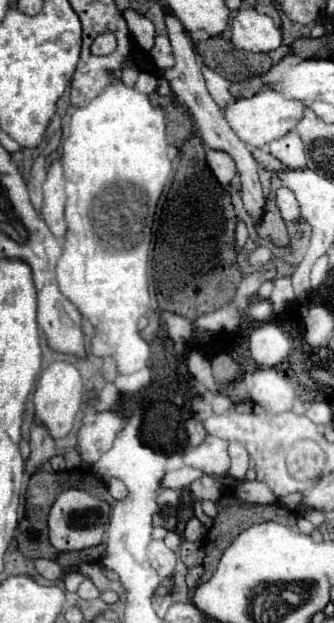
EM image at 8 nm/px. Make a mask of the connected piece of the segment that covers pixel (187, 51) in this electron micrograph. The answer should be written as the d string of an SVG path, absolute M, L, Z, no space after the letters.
M165 16L165 22L167 22L169 40L171 40L173 54L175 54L175 66L165 72L165 78L169 80L171 90L175 92L175 96L185 104L185 108L189 108L191 116L195 118L195 124L197 124L197 130L199 130L201 140L203 140L211 150L225 152L225 154L229 154L229 156L233 158L233 162L235 162L235 166L237 166L237 172L239 172L239 178L241 178L243 204L245 204L247 212L249 212L255 220L259 220L259 214L263 214L265 196L263 196L263 190L261 190L261 184L259 184L257 162L255 162L255 158L253 158L253 154L251 154L251 148L237 138L237 134L231 130L231 126L227 126L227 120L223 118L221 108L215 104L215 100L213 100L211 94L207 92L205 78L203 78L203 74L201 74L201 66L199 66L197 54L195 54L195 50L193 50L193 42L191 42L191 38L185 34L185 28L181 26L181 22L179 22L175 16Z

